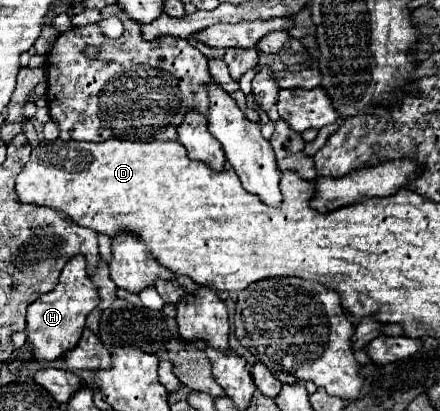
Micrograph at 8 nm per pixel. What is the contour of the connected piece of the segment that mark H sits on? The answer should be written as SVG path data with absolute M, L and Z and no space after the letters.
M83 256L71 258L67 262L67 266L63 268L55 290L49 294L43 294L27 310L25 332L27 332L27 342L31 344L35 360L51 362L51 360L57 360L59 356L63 356L67 350L73 350L73 346L77 346L77 342L83 334L87 314L93 308L97 308L97 304L99 304L99 294L91 282L91 278L87 276L85 258Z

